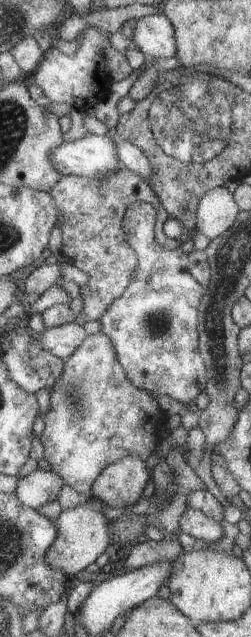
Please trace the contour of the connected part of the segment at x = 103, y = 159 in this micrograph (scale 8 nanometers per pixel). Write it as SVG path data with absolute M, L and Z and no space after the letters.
M86 134L76 141L64 142L49 155L63 175L76 174L89 178L105 178L122 165L115 143L106 136Z

